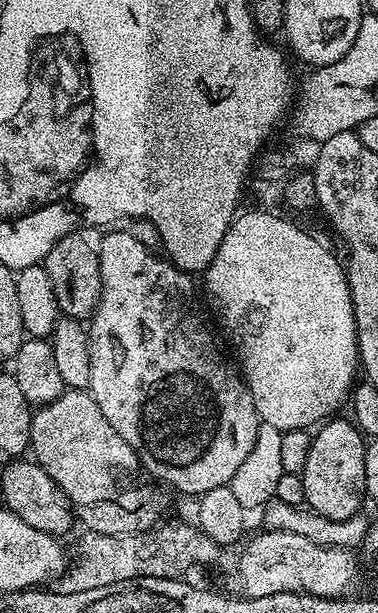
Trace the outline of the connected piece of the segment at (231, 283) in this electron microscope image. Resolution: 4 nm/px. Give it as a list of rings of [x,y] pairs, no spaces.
[[[254,211],[251,215],[241,215],[232,220],[227,228],[227,234],[221,239],[221,247],[217,247],[217,255],[211,261],[211,265],[205,271],[207,277],[207,289],[215,296],[219,309],[223,312],[223,325],[227,328],[227,337],[239,356],[238,368],[241,376],[247,383],[247,389],[253,395],[253,403],[259,412],[259,420],[265,424],[286,431],[289,429],[310,430],[320,423],[334,418],[339,408],[344,408],[349,394],[353,389],[353,382],[360,372],[359,348],[357,347],[357,335],[355,334],[355,316],[353,315],[353,303],[351,292],[347,286],[347,275],[344,266],[314,237],[303,229],[298,229],[291,221],[278,217],[275,213],[261,213]]]

